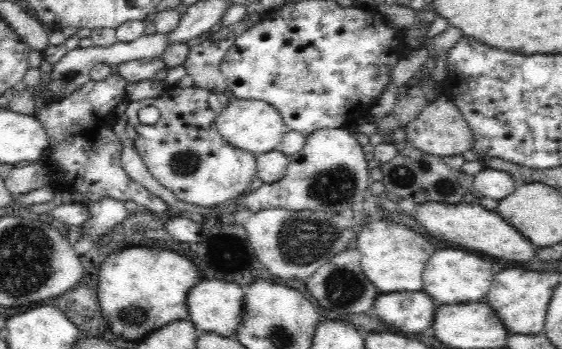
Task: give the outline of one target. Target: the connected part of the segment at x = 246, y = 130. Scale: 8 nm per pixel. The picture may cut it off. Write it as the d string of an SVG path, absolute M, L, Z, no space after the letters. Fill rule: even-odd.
M235 100L224 108L214 122L220 136L233 147L254 155L277 149L283 136L290 130L277 109L257 100Z

